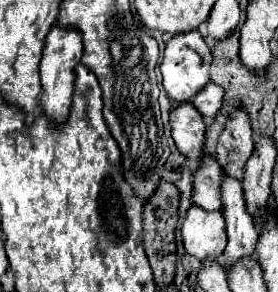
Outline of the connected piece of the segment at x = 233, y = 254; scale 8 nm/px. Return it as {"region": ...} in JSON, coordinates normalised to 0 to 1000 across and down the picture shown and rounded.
{"region":[[[820,599],[799,620],[799,695],[806,695],[806,750],[820,839],[791,880],[791,908],[827,921],[871,880],[921,887],[921,825],[928,791],[914,750],[885,736],[885,688],[871,668],[871,634]]]}

